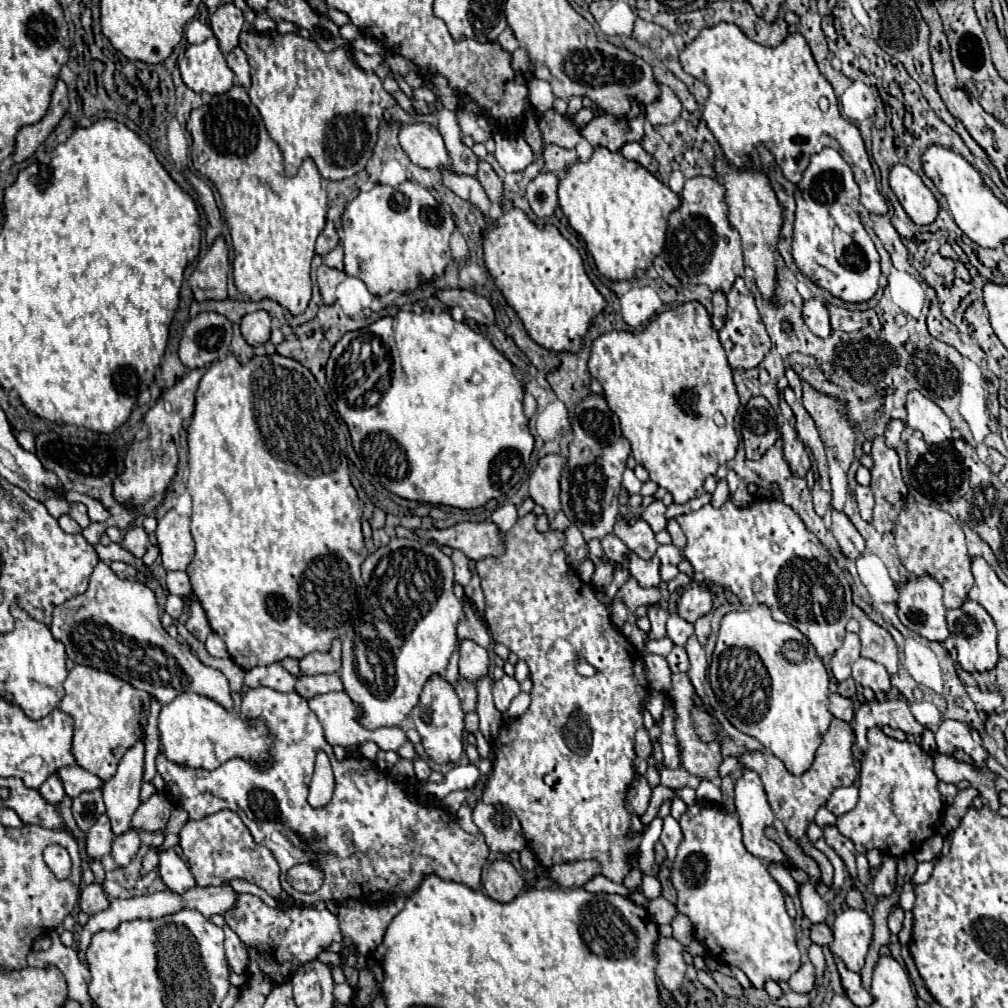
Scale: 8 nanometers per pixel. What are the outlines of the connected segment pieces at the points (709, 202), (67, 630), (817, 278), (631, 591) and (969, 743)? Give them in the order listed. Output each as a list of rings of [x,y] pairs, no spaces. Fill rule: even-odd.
[[[695,176],[685,182],[681,192],[681,208],[669,216],[667,242],[663,252],[667,264],[683,286],[691,288],[705,284],[711,292],[729,292],[735,278],[743,276],[743,254],[739,232],[727,220],[727,202],[723,198],[723,184],[709,176]]]
[[[105,562],[95,566],[89,588],[83,594],[55,608],[51,634],[63,642],[69,660],[75,664],[127,680],[133,688],[151,694],[161,706],[183,692],[195,692],[219,702],[227,710],[233,708],[227,678],[219,670],[201,664],[185,644],[167,634],[159,620],[159,604],[153,590],[143,582],[117,578]]]
[[[823,148],[811,156],[811,164],[795,190],[795,230],[793,230],[793,258],[797,268],[823,290],[831,292],[843,302],[867,302],[879,288],[879,254],[871,236],[859,220],[859,186],[853,178],[851,166],[833,148]]]
[[[629,578],[617,590],[617,596],[619,596],[621,602],[625,602],[625,606],[629,610],[635,610],[635,608],[639,608],[641,604],[647,604],[647,602],[659,602],[661,600],[661,594],[659,594],[657,588],[641,588],[635,578]]]
[[[943,720],[941,728],[935,732],[935,740],[937,740],[939,752],[953,756],[955,750],[963,750],[973,760],[973,766],[977,770],[985,768],[985,760],[989,752],[971,738],[967,724],[957,720]]]

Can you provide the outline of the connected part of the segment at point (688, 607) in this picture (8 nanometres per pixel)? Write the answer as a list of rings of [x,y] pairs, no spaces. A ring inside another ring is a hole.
[[[691,584],[677,604],[677,614],[687,622],[695,622],[699,616],[705,616],[713,610],[717,594],[707,584]]]

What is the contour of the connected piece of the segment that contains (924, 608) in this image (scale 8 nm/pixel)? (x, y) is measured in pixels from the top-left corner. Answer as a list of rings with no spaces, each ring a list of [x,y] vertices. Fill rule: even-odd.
[[[911,578],[899,586],[899,620],[915,630],[919,636],[935,642],[943,642],[949,636],[943,604],[943,588],[937,580]]]

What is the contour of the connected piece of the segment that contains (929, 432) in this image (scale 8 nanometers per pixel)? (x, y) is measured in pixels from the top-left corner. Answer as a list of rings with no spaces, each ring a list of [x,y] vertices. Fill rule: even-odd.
[[[913,390],[907,396],[907,412],[909,412],[907,426],[919,430],[927,440],[927,444],[939,444],[951,438],[953,428],[949,416],[921,392]]]

